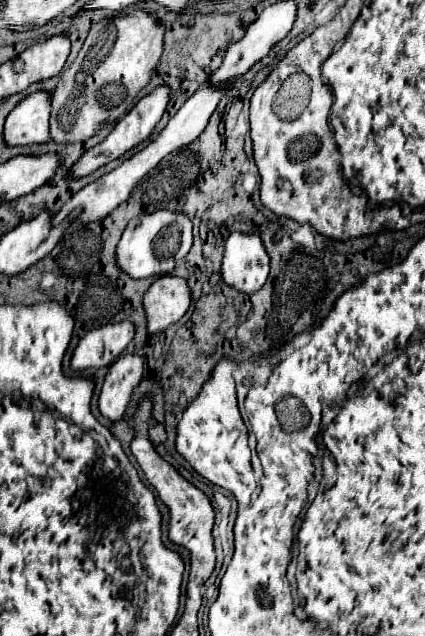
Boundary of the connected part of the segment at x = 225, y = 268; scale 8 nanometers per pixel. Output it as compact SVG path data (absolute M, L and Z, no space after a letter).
M232 232L224 244L222 268L224 284L238 292L256 292L266 284L270 258L260 236Z

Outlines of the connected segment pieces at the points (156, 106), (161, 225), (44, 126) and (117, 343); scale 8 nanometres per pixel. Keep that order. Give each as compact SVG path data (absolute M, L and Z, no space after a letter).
M158 86L156 90L152 90L150 94L146 94L144 98L140 98L140 100L136 102L136 106L114 126L114 130L110 132L110 136L108 136L104 142L100 142L98 146L90 148L90 150L74 164L72 174L74 174L74 176L92 174L92 172L98 170L100 166L104 166L104 164L108 164L108 162L112 162L112 160L118 160L124 152L128 152L128 150L132 150L134 146L146 142L146 140L152 136L152 132L154 132L154 128L158 126L158 122L162 120L162 116L164 116L164 112L166 112L168 104L170 104L170 88L168 88L168 86Z
M158 210L154 214L134 218L126 226L126 230L116 246L118 270L122 270L122 274L126 274L134 280L144 280L150 276L168 276L174 270L176 262L188 254L190 246L192 246L190 220L184 214Z
M50 92L28 94L6 118L4 138L8 146L44 144L50 138Z
M120 322L90 330L74 348L70 368L80 372L80 370L110 366L130 344L132 336L134 336L134 326L130 322Z

